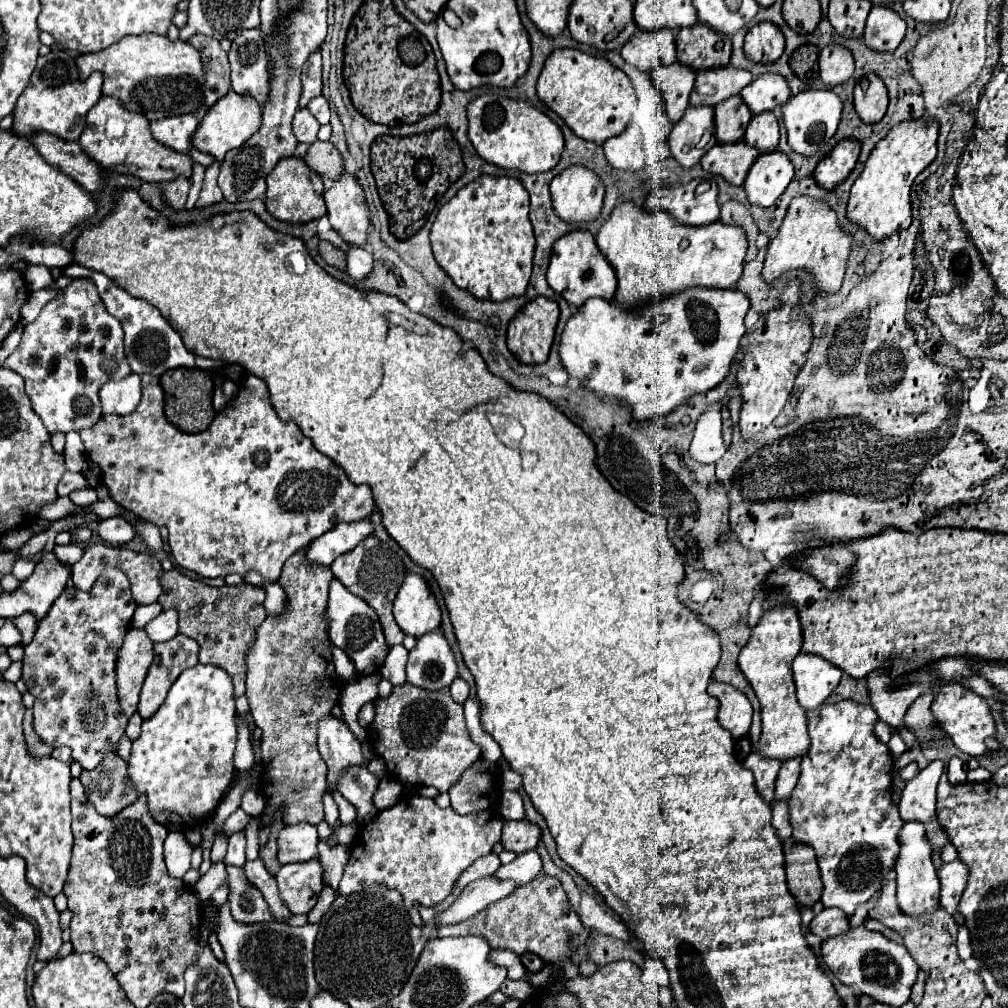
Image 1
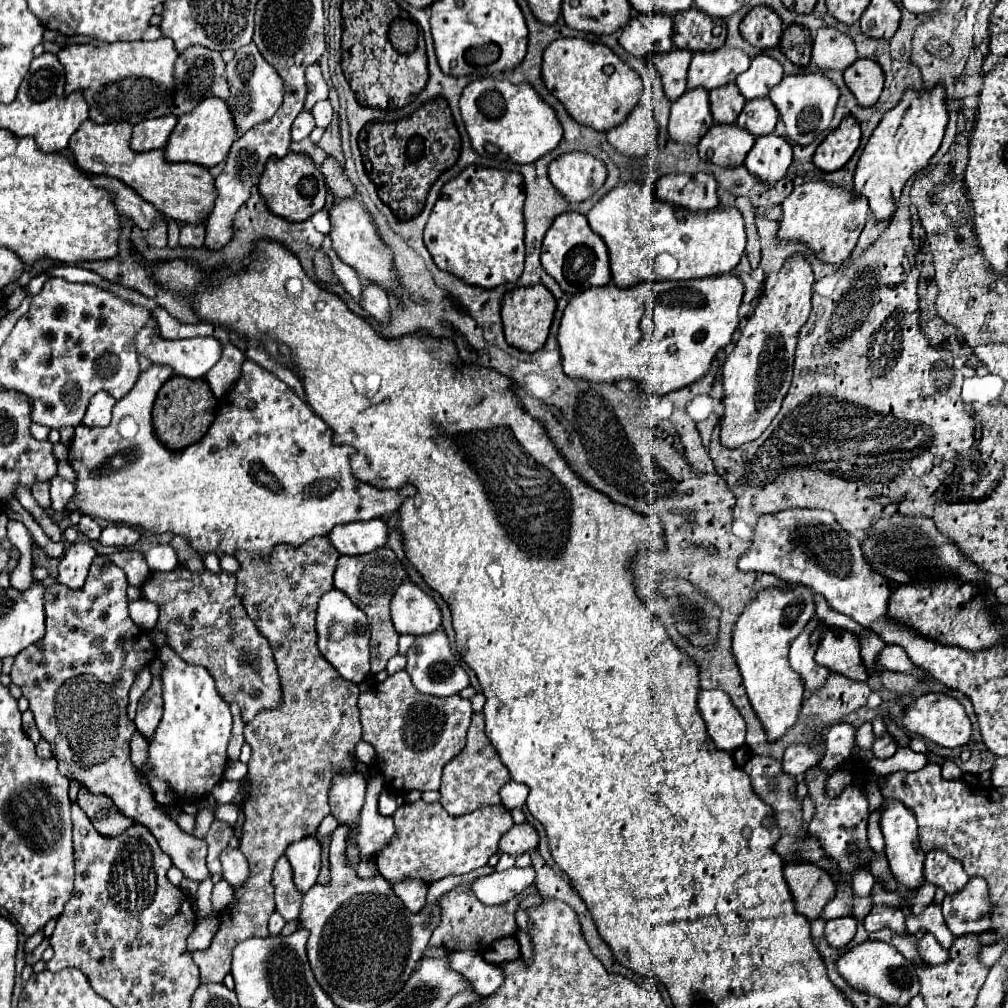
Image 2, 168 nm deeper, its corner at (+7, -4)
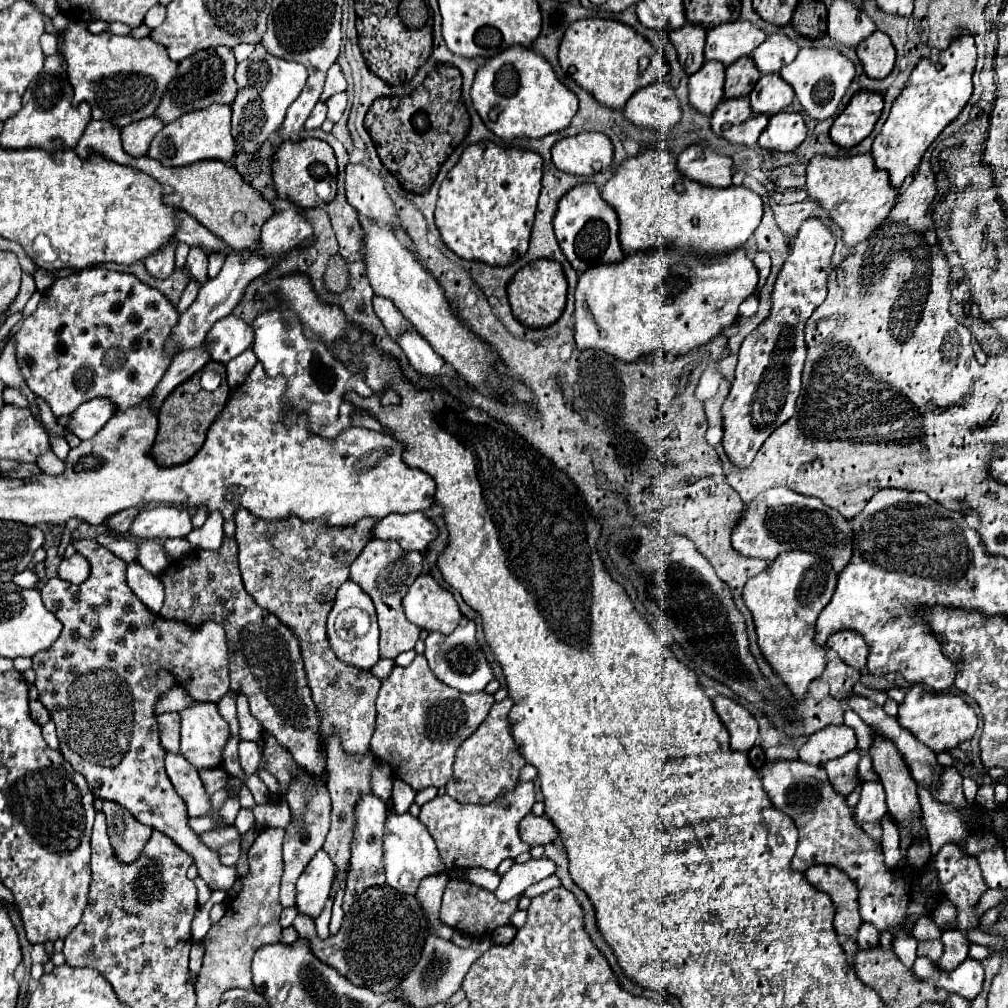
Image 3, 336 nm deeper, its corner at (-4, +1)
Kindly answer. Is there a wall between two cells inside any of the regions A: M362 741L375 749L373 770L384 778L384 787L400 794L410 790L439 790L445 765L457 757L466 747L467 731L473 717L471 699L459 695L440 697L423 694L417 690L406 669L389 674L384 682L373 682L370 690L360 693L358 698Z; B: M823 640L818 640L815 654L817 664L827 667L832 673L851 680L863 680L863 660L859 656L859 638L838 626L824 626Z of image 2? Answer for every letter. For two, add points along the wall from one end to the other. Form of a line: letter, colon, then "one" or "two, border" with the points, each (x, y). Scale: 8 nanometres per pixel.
A: one
B: one

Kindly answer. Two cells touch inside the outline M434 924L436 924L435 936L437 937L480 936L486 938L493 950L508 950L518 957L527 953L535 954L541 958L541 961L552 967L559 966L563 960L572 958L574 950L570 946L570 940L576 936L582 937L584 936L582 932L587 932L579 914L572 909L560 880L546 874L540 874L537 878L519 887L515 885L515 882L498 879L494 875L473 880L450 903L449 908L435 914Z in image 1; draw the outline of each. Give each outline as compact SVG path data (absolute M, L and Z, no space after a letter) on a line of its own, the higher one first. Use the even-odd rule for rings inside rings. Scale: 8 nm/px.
M540 874L523 886L515 888L512 895L505 896L489 904L473 918L437 929L435 936L469 936L486 938L493 950L508 950L518 957L523 954L535 954L545 964L559 966L563 960L572 958L574 950L570 946L572 938L582 937L587 932L577 911L572 909L562 883L553 876Z
M494 875L469 882L462 893L450 903L449 908L435 914L436 929L473 918L481 910L485 910L489 904L512 895L515 888L517 888L515 882L498 879Z

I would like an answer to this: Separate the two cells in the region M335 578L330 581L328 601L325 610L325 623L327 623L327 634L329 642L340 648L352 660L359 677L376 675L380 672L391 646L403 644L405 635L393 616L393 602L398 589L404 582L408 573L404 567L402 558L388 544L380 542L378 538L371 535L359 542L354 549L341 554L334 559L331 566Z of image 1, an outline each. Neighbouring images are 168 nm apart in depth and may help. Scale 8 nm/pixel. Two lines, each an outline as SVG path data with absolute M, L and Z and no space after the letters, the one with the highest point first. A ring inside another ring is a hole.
M371 535L364 538L363 542L359 542L359 545L356 545L354 549L334 559L329 568L347 590L350 590L355 596L363 598L376 612L382 625L384 637L390 647L403 644L404 632L400 630L393 616L394 599L408 573L402 558L388 544L380 542L378 538Z
M333 578L329 584L325 623L327 623L329 642L346 653L347 658L354 663L359 677L376 675L380 672L391 647L384 637L378 615L368 602L352 594L336 578Z

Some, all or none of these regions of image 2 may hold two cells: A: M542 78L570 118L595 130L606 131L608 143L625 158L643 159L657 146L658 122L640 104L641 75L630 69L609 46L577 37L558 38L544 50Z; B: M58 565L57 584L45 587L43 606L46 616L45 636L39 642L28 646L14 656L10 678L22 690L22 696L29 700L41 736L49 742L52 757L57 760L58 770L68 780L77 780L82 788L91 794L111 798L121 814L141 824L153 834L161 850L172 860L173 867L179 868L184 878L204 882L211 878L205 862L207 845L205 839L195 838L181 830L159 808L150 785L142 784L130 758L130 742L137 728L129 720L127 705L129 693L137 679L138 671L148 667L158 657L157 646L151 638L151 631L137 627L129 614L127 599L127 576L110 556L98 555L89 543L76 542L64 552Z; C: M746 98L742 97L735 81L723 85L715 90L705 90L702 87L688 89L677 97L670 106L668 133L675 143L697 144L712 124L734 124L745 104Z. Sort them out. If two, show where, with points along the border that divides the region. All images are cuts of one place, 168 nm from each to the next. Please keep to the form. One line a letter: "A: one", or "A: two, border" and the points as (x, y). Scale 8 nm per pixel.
A: two, border (639, 102), (622, 121), (606, 131)
B: two, border (97, 554), (92, 559), (86, 578), (80, 587), (72, 588), (58, 583)
C: two, border (709, 91), (708, 102), (710, 114), (714, 122)

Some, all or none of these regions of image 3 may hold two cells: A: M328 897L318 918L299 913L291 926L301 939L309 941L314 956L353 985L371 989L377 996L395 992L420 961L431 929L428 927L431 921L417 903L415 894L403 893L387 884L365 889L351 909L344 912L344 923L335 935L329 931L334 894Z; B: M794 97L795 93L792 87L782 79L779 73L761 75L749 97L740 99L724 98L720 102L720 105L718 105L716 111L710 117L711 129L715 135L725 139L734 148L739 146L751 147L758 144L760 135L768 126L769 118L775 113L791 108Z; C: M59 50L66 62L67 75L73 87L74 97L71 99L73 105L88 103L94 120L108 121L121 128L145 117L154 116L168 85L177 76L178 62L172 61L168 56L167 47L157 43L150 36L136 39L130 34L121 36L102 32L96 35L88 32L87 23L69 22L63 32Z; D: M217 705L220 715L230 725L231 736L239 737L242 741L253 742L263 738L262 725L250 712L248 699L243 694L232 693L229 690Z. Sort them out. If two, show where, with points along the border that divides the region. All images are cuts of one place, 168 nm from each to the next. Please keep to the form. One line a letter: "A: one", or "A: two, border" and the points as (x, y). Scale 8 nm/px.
A: two, border (315, 918), (313, 924), (317, 934), (321, 938), (330, 935)
B: two, border (749, 97), (751, 112), (754, 115), (763, 113), (769, 117)
C: one
D: two, border (238, 694), (235, 705), (239, 736)

